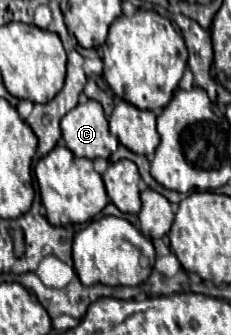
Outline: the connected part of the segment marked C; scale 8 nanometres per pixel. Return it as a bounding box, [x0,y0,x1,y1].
[60,100,118,158]

